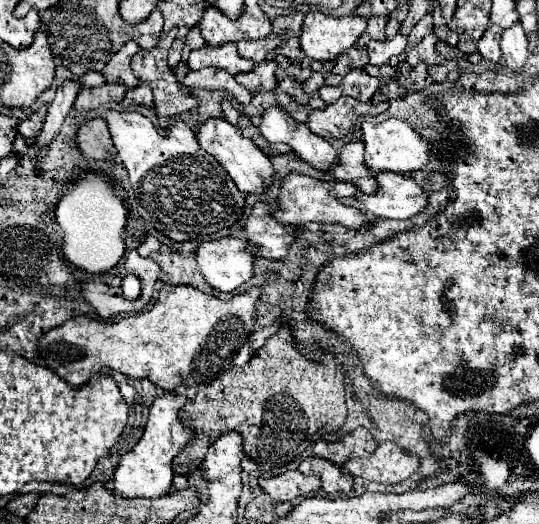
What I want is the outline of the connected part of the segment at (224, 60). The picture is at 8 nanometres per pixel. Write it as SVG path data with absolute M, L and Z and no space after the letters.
M224 44L220 48L210 48L204 46L200 50L194 50L188 58L188 70L200 70L200 68L220 68L226 70L228 74L236 76L240 72L252 72L254 70L254 62L240 58L236 52L236 44Z

